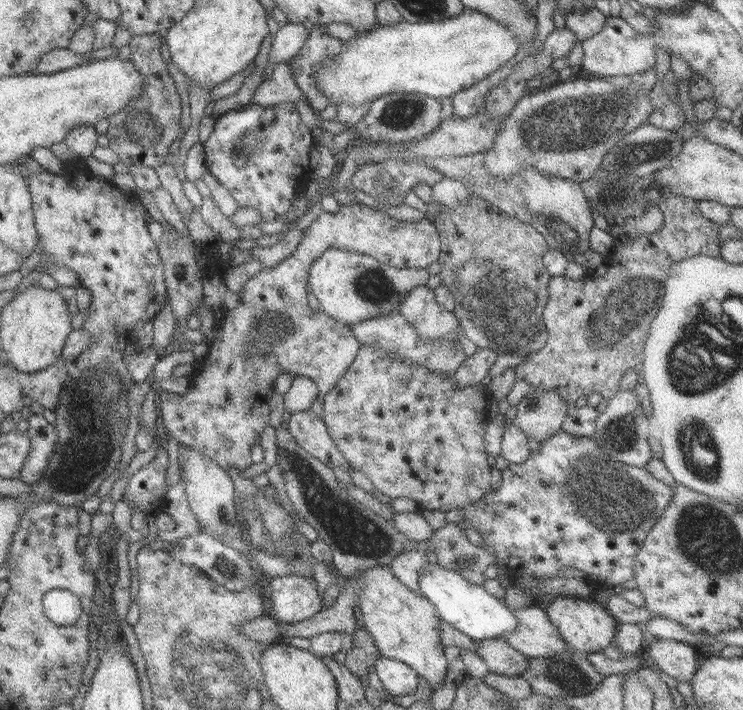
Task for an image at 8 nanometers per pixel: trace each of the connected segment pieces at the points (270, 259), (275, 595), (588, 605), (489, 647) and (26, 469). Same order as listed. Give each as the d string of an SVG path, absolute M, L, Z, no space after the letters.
M290 223L286 229L286 236L271 247L255 246L248 255L262 263L264 268L272 268L282 260L289 258L294 250L297 250L298 243L302 240L304 231Z
M290 574L283 577L268 578L266 586L269 590L268 598L271 600L273 608L272 618L276 618L279 623L290 624L297 623L301 620L313 617L318 611L321 610L321 598L317 592L316 580L313 577L304 577L298 574Z
M556 596L556 599L546 610L549 621L558 629L559 636L573 650L580 653L603 651L606 646L613 644L619 622L606 606L598 604L592 598L580 599L574 596Z
M500 637L476 641L475 654L490 666L489 672L506 676L520 676L529 659Z
M34 407L34 415L28 419L30 437L30 455L20 470L20 479L24 483L34 485L42 480L42 473L48 467L50 455L54 452L58 441L58 431L51 416Z

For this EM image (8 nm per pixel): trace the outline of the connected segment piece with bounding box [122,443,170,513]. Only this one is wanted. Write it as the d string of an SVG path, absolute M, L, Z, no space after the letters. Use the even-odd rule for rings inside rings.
M158 443L155 458L136 472L130 479L122 500L130 504L130 508L138 506L145 513L154 501L166 500L170 487L166 485L166 474L169 467L169 455L166 448Z

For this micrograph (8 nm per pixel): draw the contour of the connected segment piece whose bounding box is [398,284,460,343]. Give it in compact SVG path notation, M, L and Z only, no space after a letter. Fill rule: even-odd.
M427 284L412 288L398 310L425 341L449 340L458 343L456 334L460 323L457 315L436 302L434 289Z

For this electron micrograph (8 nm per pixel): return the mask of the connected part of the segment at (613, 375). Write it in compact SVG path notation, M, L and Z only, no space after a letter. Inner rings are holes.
M670 195L668 197L664 197L657 205L663 212L662 230L652 234L639 234L638 238L633 238L632 240L628 239L627 241L621 241L616 238L617 243L614 245L614 250L611 251L612 256L606 260L606 265L602 265L603 267L608 267L604 276L594 277L589 275L588 278L580 280L572 280L565 274L551 277L548 285L549 301L546 303L545 309L543 310L543 319L549 334L547 341L540 350L537 350L535 353L530 353L523 359L522 363L515 366L515 376L517 378L526 380L528 384L531 384L538 389L557 390L565 399L568 399L569 406L572 407L574 406L576 400L578 400L579 396L582 396L582 394L584 394L584 396L589 396L589 394L592 394L593 392L600 393L603 399L609 401L620 390L620 382L622 380L622 376L626 374L626 370L630 370L630 368L636 370L639 369L645 357L644 349L651 329L652 319L656 318L656 315L663 303L665 295L664 281L668 278L671 268L676 263L697 255L705 255L715 258L721 257L722 242L719 239L721 225L704 218L704 215L698 208L698 200L688 198L687 196Z

